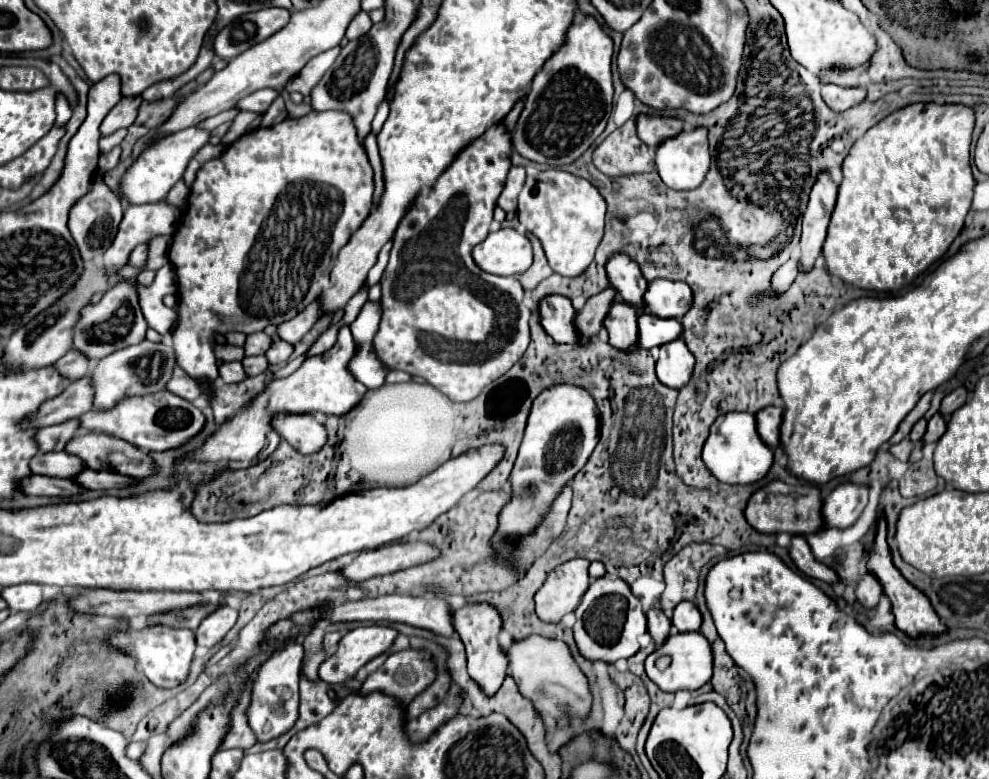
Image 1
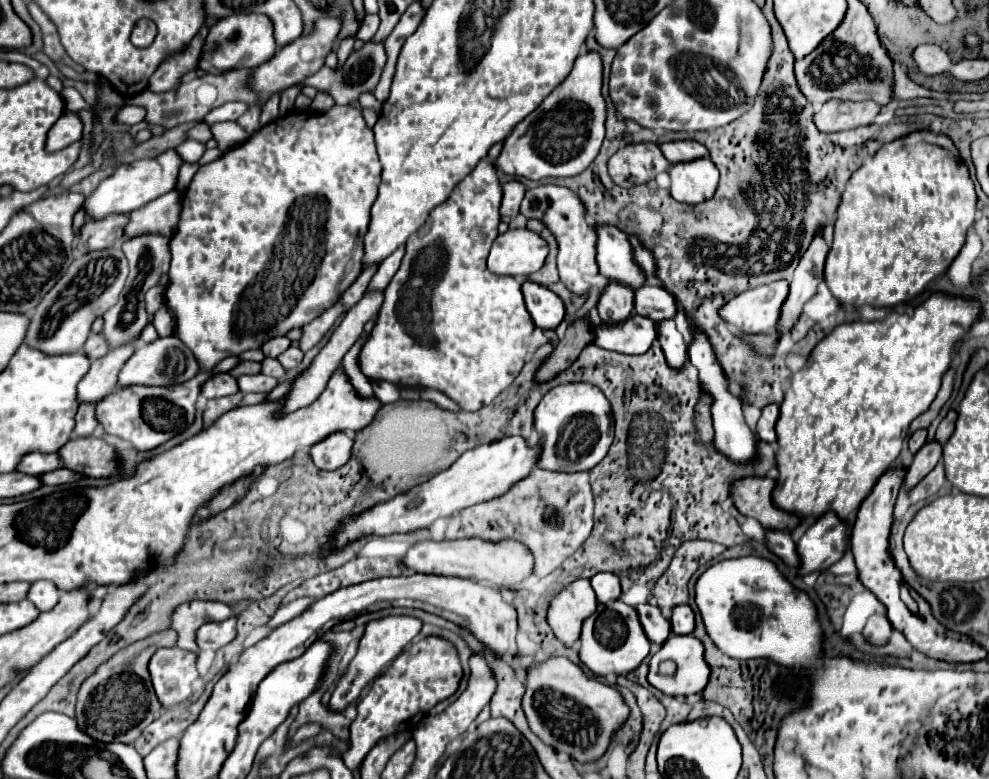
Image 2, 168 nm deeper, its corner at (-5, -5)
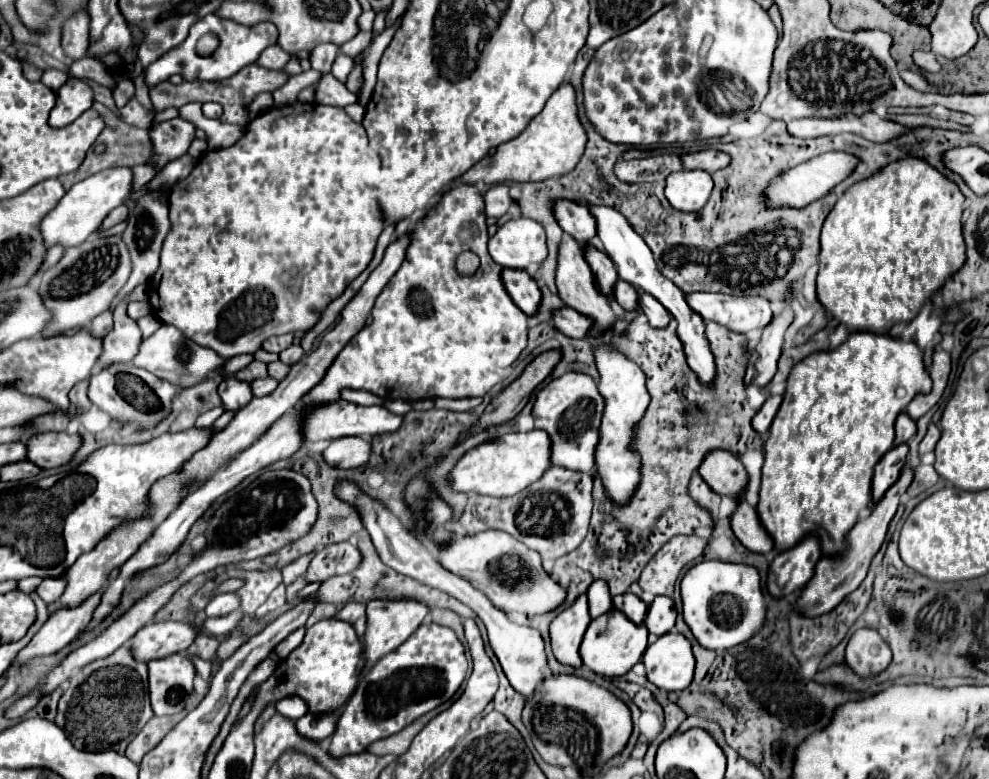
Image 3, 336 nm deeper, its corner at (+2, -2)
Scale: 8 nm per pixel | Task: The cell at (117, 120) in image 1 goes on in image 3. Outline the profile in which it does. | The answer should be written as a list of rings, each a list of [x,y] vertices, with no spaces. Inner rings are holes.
[[[207,15],[189,29],[189,35],[183,43],[169,49],[163,57],[159,57],[157,61],[153,61],[149,65],[147,85],[153,87],[161,81],[167,81],[167,77],[175,75],[175,73],[181,75],[185,81],[223,81],[223,79],[229,79],[231,75],[235,75],[245,65],[255,63],[259,59],[259,55],[263,53],[263,49],[275,45],[275,43],[277,43],[277,27],[273,23],[257,23],[253,27],[245,27],[245,25],[237,25],[235,21],[219,19],[217,15]],[[205,33],[215,33],[219,37],[219,47],[211,55],[201,57],[201,55],[197,55],[195,45],[199,41],[199,37]]]

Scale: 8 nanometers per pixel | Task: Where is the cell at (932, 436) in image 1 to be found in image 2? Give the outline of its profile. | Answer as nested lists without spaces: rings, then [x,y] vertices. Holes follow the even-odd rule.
[[[938,440],[926,442],[916,454],[914,454],[914,462],[906,474],[906,490],[910,490],[912,486],[916,486],[916,482],[920,478],[924,478],[934,466],[936,462],[942,458],[942,446]]]

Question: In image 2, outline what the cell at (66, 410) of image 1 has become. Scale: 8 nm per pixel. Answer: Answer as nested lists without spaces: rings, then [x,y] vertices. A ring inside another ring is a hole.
[[[138,342],[132,348],[116,348],[116,352],[108,352],[106,356],[102,356],[102,360],[94,360],[88,374],[78,384],[78,404],[98,404],[100,400],[104,400],[104,396],[110,396],[116,390],[116,376],[120,368],[128,360],[128,356],[132,356],[136,346]]]

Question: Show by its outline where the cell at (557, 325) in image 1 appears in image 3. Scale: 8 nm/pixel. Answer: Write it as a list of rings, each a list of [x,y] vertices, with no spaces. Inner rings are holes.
[[[503,269],[501,283],[513,303],[527,315],[533,315],[541,303],[541,291],[525,269]]]

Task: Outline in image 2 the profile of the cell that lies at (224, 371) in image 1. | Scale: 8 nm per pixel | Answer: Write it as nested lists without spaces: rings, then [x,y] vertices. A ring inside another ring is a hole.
[[[248,374],[248,376],[238,376],[236,378],[240,392],[270,392],[278,380],[264,376],[264,374]]]

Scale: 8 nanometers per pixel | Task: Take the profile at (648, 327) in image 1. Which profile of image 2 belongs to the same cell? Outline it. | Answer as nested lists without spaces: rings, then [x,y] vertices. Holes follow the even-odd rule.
[[[632,314],[632,320],[624,320],[624,324],[596,326],[594,332],[596,332],[594,340],[596,346],[620,354],[644,354],[658,338],[656,322],[640,314]]]

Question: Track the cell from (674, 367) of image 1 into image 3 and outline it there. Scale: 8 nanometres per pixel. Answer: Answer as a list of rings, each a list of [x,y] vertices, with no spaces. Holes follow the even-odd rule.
[[[645,291],[639,293],[639,309],[647,315],[647,319],[653,327],[665,327],[671,321],[667,309],[653,295],[649,295]]]

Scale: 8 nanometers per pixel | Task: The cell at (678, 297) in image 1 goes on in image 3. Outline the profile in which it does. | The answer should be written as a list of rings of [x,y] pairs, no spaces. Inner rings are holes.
[[[617,281],[613,287],[613,299],[625,309],[625,311],[633,311],[637,309],[637,291],[625,283],[625,281]]]

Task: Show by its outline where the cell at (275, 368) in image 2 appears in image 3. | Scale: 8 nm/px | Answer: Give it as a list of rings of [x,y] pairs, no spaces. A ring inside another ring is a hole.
[[[275,361],[275,363],[269,363],[269,375],[277,381],[283,381],[289,373],[289,365],[281,363],[281,361]]]

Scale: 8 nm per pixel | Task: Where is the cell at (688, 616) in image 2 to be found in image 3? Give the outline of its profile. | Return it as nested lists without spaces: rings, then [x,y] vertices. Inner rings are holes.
[[[655,597],[647,609],[643,623],[645,623],[649,633],[659,637],[659,635],[669,633],[673,629],[675,617],[677,617],[677,613],[675,613],[673,601],[669,597]]]

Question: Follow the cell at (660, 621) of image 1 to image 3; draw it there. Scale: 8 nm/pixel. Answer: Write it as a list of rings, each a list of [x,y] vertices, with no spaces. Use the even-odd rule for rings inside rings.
[[[623,593],[623,595],[615,595],[615,597],[611,599],[611,603],[613,603],[613,607],[615,607],[617,611],[621,611],[621,613],[623,613],[625,617],[629,617],[633,623],[637,623],[637,625],[643,623],[647,605],[645,605],[639,597],[635,597],[635,595],[631,595],[631,593]]]

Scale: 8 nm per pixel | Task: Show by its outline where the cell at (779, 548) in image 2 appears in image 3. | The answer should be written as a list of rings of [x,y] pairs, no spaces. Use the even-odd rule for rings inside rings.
[[[745,499],[737,501],[737,509],[731,515],[731,529],[735,533],[735,537],[749,549],[755,553],[769,553],[773,551],[771,539],[767,535],[767,531],[761,527],[761,521],[757,517],[757,511],[753,507],[747,505]]]

